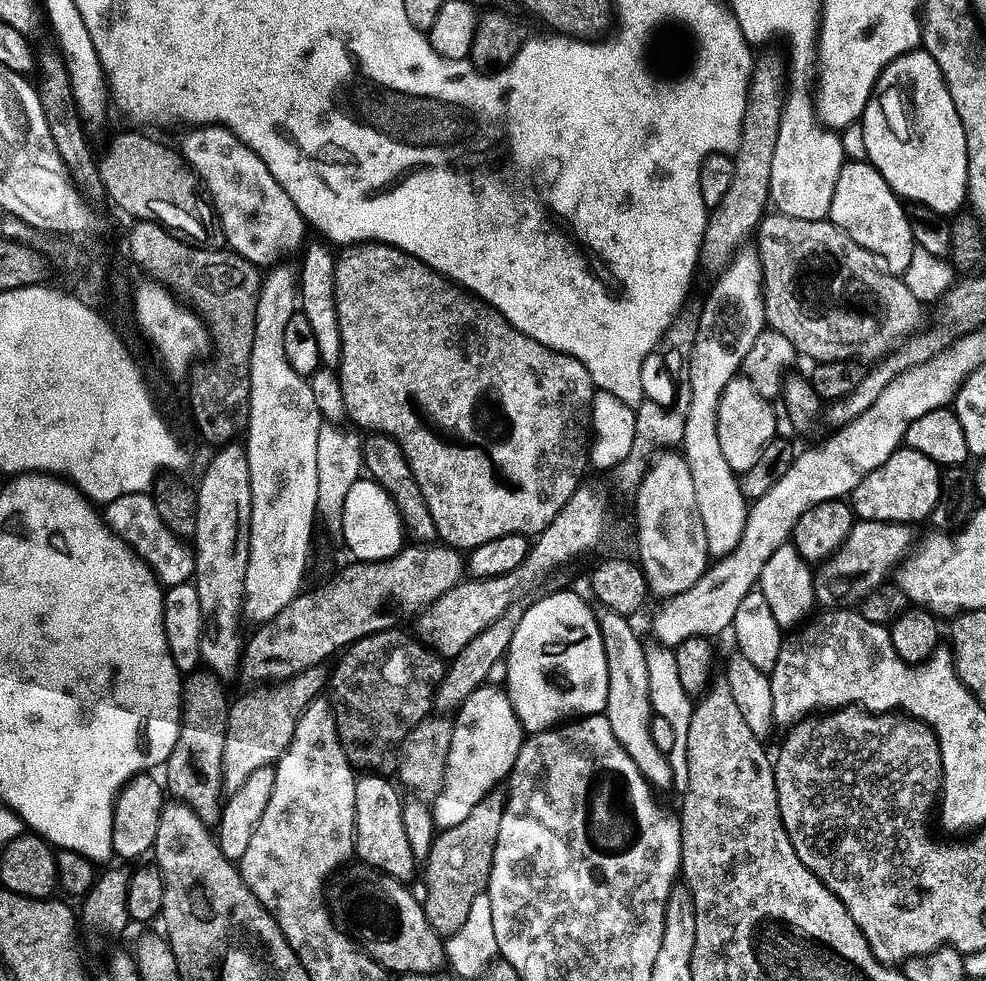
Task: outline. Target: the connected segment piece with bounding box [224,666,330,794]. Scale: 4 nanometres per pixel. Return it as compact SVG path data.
M323 667L310 668L293 680L283 681L279 686L256 686L231 705L226 730L226 758L224 759L224 791L236 793L251 777L263 768L279 764L286 754L298 722L309 704L321 699L330 676Z

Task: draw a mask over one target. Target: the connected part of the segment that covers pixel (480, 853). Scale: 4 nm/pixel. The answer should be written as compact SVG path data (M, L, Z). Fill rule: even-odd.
M497 790L487 796L470 812L469 818L460 822L458 826L441 831L433 844L426 862L426 898L423 906L428 922L437 934L443 939L453 938L467 923L475 900L487 891L489 878L492 876L494 854L497 850L498 833L502 828L502 818L505 814L507 797L503 791Z

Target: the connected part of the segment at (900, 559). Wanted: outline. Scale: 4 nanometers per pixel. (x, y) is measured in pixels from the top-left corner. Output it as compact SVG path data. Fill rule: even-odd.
M869 520L853 524L848 541L836 551L836 555L819 565L815 573L815 603L824 610L848 610L863 604L869 596L883 588L913 551L912 532L913 529L906 524L883 524Z

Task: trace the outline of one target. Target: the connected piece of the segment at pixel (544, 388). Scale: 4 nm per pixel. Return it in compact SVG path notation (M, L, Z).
M358 244L347 249L343 255L336 261L336 305L338 306L338 326L342 330L342 358L340 359L338 375L342 386L342 398L344 399L344 411L347 419L349 421L353 420L357 424L357 426L355 425L357 429L365 428L365 433L388 436L400 444L406 454L406 458L410 462L410 470L414 470L414 478L418 478L418 486L422 488L422 498L426 500L426 506L430 506L430 517L434 520L438 537L443 545L459 552L471 552L488 544L488 542L494 542L498 538L510 535L522 535L529 538L539 536L553 524L554 519L558 518L558 514L562 514L566 502L570 502L570 498L574 498L574 494L585 483L584 471L589 471L590 468L592 403L598 391L596 384L592 380L590 370L586 370L586 366L582 366L582 362L578 362L573 356L550 350L546 346L542 346L542 342L534 342L534 338L522 334L510 322L506 322L506 318L502 318L502 314L495 312L489 304L485 304L482 300L477 300L471 292L464 291L463 288L453 284L451 280L447 280L445 276L439 276L430 266L426 266L418 258L414 258L402 250L391 248L388 244Z

